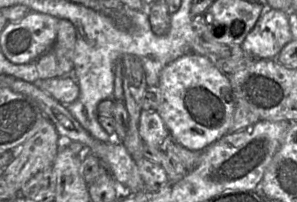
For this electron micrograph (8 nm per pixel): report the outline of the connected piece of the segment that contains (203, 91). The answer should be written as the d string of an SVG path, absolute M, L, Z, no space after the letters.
M189 52L167 64L160 73L157 113L182 146L202 151L229 132L235 101L229 77L208 58Z

